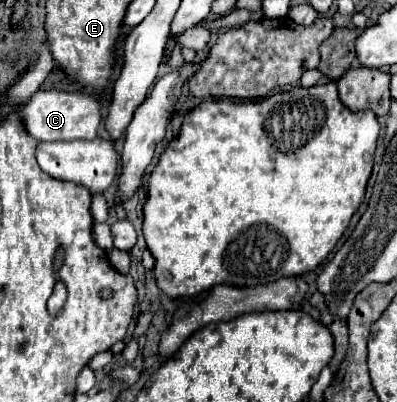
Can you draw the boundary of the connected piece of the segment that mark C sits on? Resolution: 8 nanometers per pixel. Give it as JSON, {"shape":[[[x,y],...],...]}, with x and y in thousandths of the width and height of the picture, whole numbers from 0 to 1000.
{"shape":[[[88,226],[48,276],[63,326],[93,351],[189,351],[239,346],[254,306],[249,256],[229,236],[164,231],[164,226]]]}

